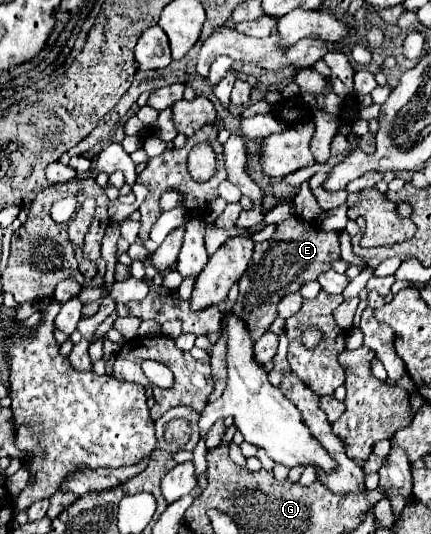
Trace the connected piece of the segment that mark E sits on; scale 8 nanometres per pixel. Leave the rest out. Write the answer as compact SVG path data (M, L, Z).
M300 217L278 223L276 233L268 241L256 243L250 265L238 281L240 295L234 303L234 313L248 323L254 339L258 339L278 317L278 301L288 293L296 293L304 283L316 281L320 273L330 269L334 259L340 259L336 231L322 231L316 225L304 223Z

